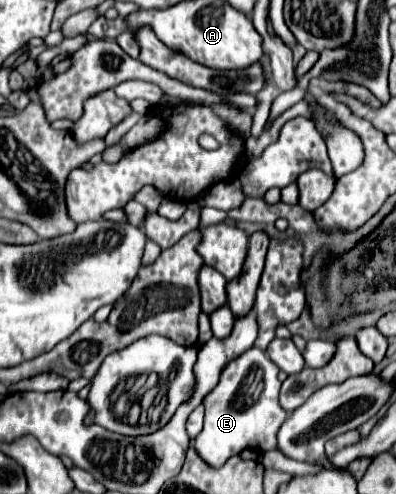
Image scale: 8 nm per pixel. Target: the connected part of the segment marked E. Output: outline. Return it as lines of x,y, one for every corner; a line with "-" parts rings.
257,347
247,349
225,367
217,387
203,401
205,425
193,441
197,455
205,463
211,467
221,467
229,457
239,455
243,449
253,449
259,453
275,449
277,427
287,415
279,405
281,381
277,375
277,365

